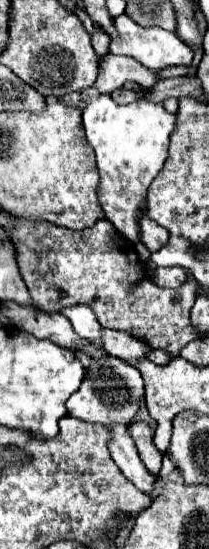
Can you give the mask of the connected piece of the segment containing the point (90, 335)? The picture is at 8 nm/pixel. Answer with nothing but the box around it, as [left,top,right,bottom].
[61,304,102,350]

